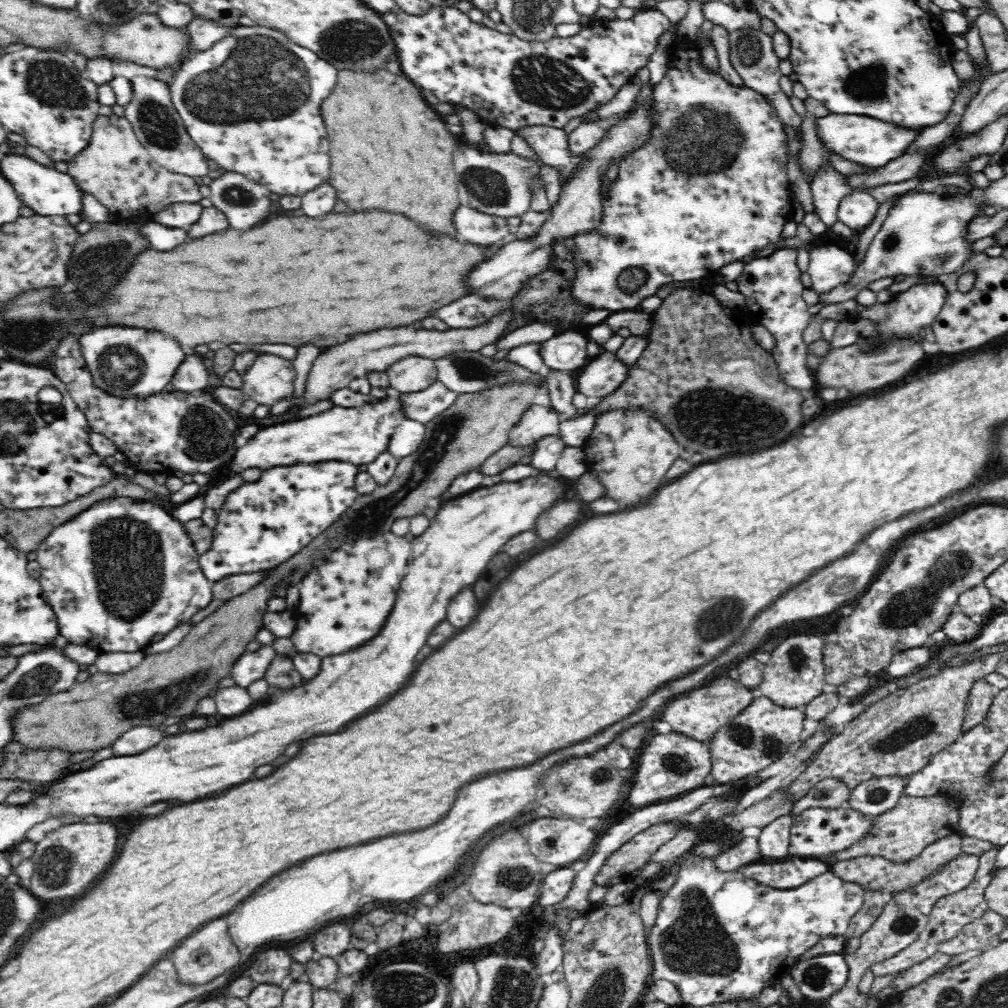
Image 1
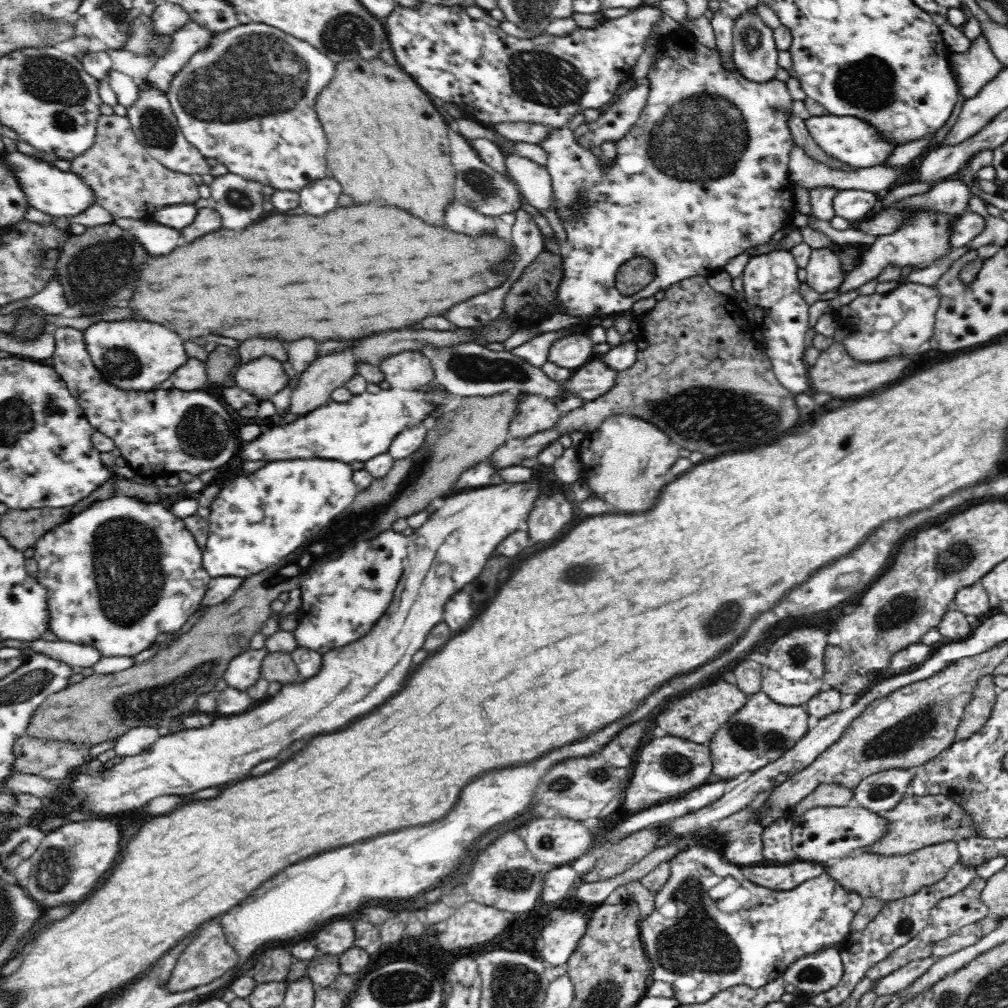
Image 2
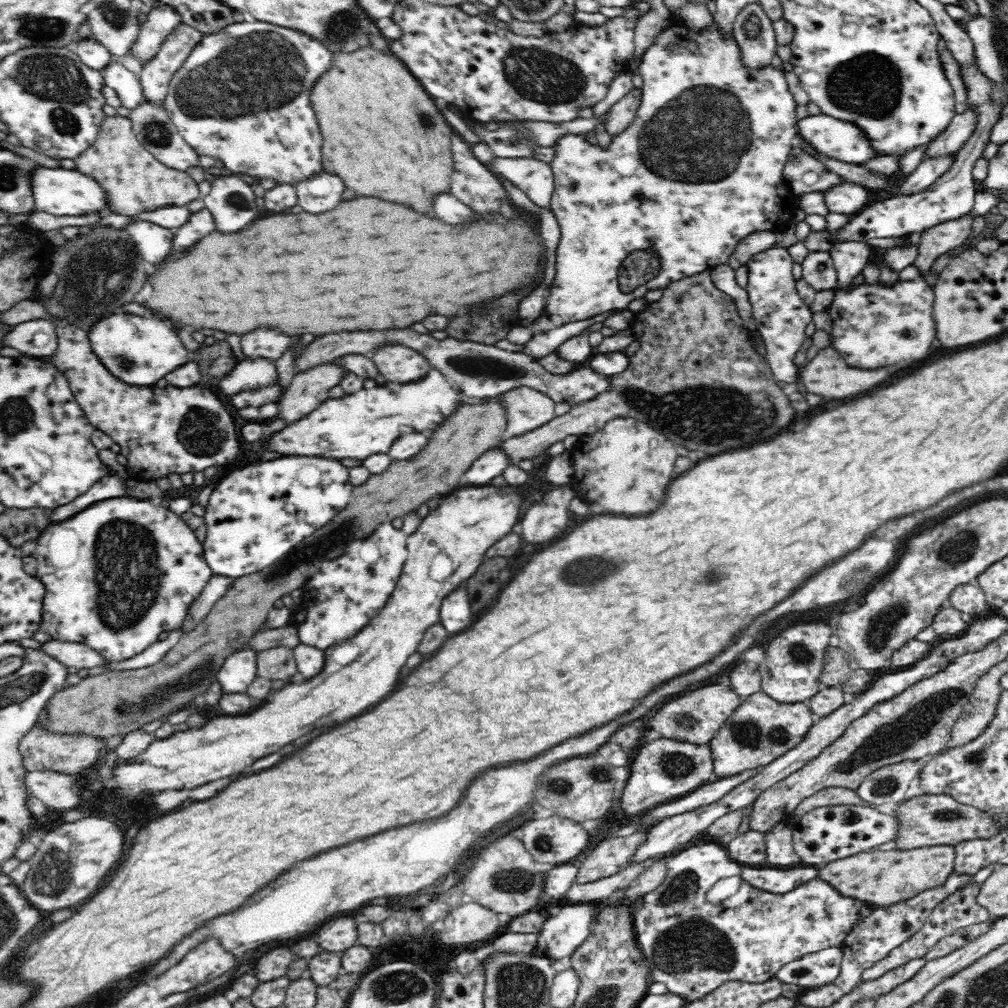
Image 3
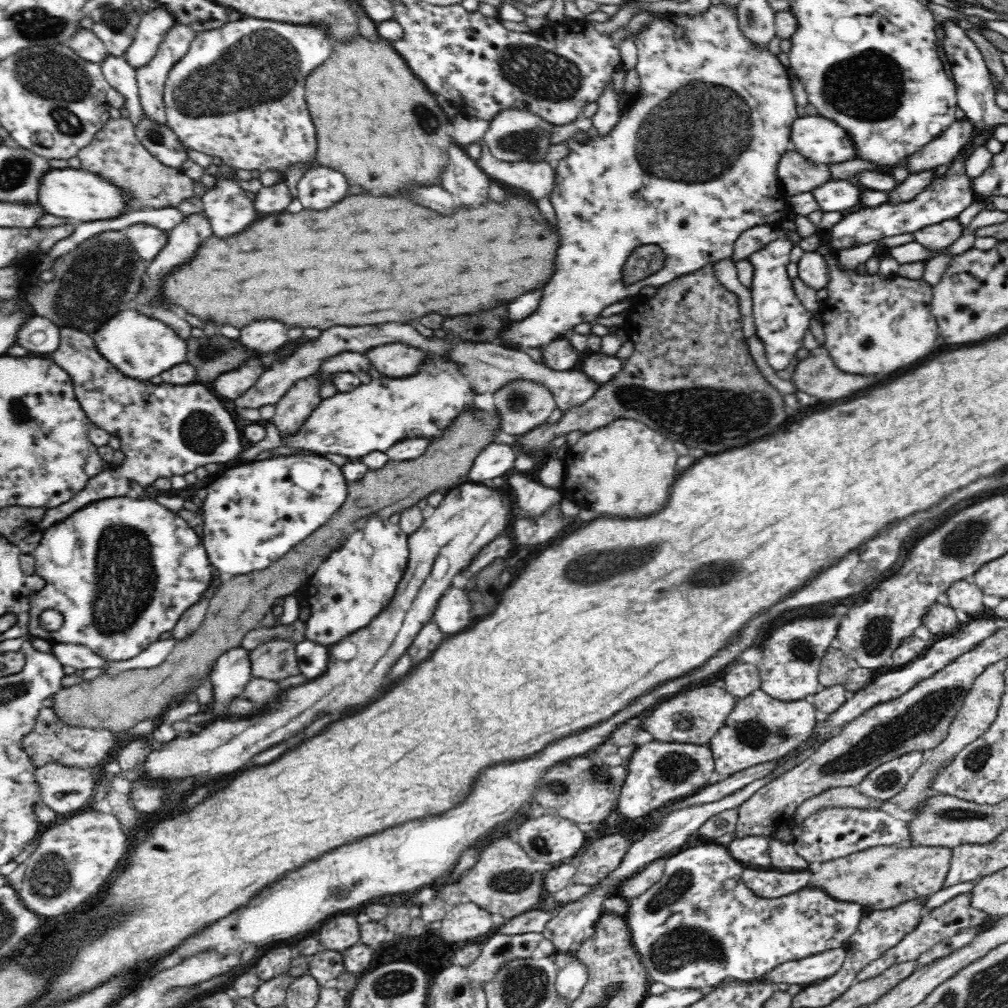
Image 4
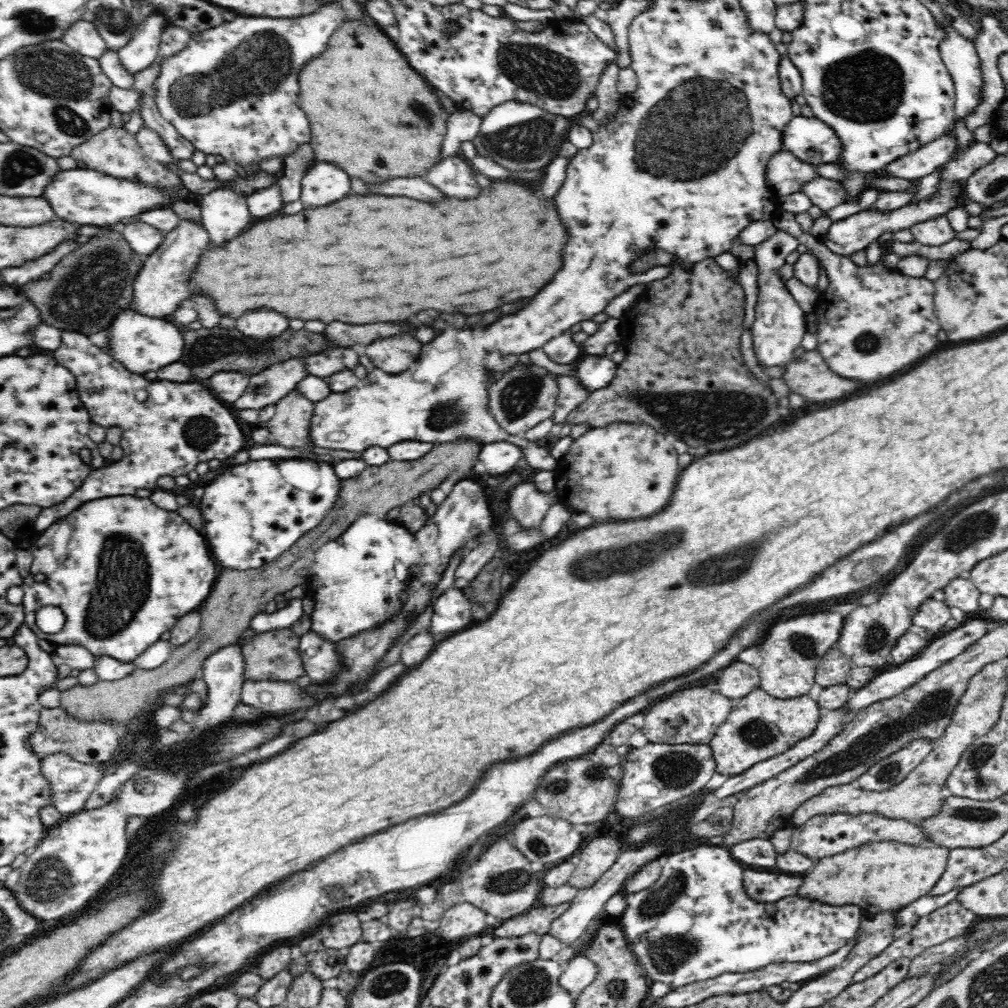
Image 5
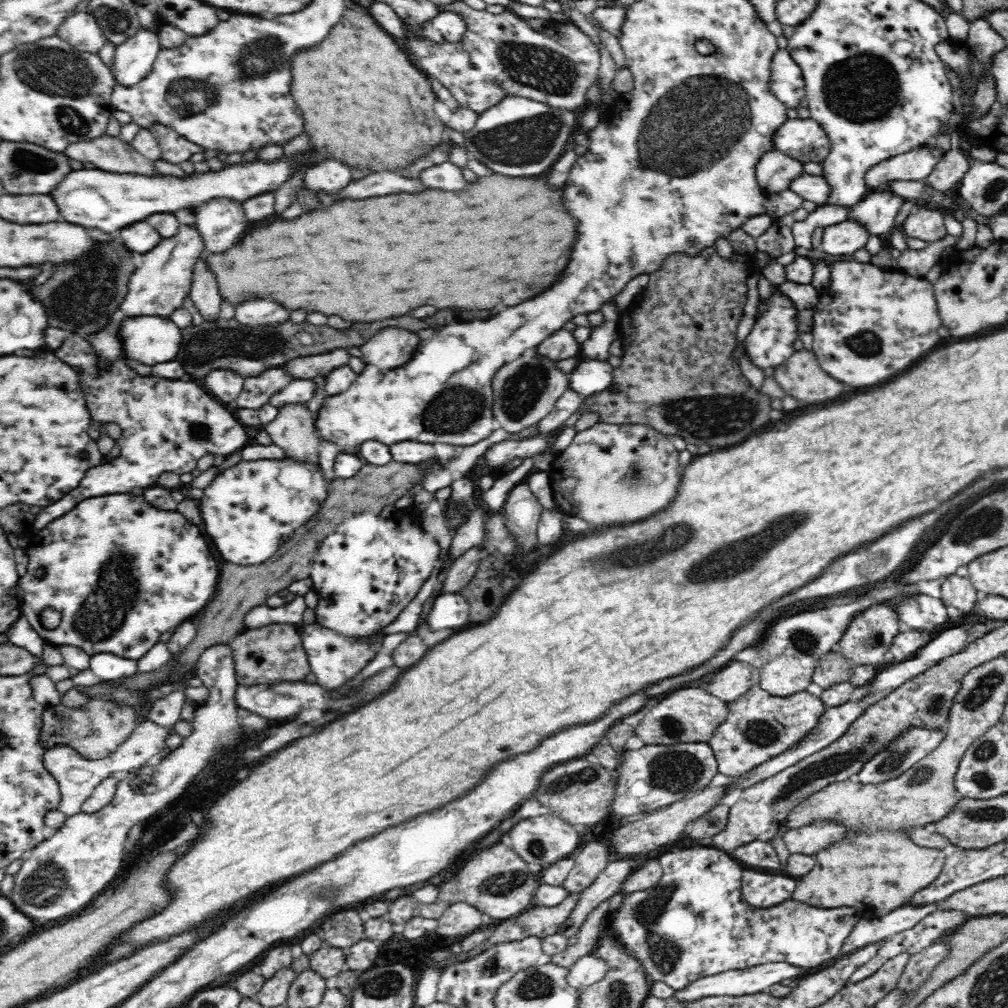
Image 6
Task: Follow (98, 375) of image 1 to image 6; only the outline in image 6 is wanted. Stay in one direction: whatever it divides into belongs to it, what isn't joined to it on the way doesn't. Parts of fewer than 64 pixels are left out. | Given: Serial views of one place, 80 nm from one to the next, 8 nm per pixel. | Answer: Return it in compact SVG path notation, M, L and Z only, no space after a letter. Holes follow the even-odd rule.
M138 316L122 323L124 359L132 359L145 365L171 361L181 343L181 328L162 316Z

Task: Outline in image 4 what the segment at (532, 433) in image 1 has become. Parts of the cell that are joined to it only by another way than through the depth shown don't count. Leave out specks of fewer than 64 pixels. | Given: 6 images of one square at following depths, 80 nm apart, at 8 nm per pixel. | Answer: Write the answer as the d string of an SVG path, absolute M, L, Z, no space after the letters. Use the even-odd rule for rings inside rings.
M516 378L516 380L510 380L510 382L498 387L491 394L495 406L494 414L499 418L499 426L504 432L514 436L525 435L536 427L545 424L557 407L552 389L543 382L537 382L537 380Z

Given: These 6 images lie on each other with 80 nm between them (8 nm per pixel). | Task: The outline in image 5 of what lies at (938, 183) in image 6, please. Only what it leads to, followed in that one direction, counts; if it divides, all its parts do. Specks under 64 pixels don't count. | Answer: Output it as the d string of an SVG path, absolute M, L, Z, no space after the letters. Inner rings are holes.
M987 143L972 144L968 150L960 152L956 146L950 158L942 166L938 174L939 182L963 182L974 172L974 169L992 162L997 154Z

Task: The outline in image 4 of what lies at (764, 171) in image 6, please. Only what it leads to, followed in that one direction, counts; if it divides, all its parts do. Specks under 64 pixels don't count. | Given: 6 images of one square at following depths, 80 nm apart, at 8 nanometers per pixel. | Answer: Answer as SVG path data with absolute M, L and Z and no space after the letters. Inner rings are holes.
M790 149L782 153L776 163L776 178L786 195L808 192L816 185L832 179L828 164L806 160Z

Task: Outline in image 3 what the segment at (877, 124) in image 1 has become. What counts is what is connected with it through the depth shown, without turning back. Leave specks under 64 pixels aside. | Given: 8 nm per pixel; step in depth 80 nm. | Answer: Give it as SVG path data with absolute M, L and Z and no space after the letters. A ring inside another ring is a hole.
M820 114L809 115L804 119L797 120L796 125L797 141L802 139L802 142L797 142L797 144L805 143L805 146L814 152L814 155L822 156L824 159L834 159L848 164L854 163L860 165L875 158L863 132L853 124Z

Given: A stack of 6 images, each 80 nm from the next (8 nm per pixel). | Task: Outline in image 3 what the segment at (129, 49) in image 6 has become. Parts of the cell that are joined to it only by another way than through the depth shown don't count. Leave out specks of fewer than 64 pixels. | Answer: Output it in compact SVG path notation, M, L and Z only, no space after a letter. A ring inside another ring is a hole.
M170 6L154 8L146 18L139 23L139 34L129 53L142 62L149 61L164 43L166 36L181 23L179 14Z

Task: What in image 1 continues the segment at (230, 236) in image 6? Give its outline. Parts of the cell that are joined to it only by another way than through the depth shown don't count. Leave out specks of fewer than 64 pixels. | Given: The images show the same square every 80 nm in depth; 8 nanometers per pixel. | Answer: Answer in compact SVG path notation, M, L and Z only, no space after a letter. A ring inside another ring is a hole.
M224 171L209 184L209 188L213 206L224 212L228 226L234 230L252 228L270 214L270 190L247 176Z

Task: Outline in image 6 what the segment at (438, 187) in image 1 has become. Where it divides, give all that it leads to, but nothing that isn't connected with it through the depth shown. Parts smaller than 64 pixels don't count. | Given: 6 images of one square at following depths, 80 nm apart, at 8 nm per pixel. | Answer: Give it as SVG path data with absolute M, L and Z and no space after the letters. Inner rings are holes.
M346 4L346 10L344 10L344 16L340 16L340 20L334 24L334 28L330 28L328 36L318 42L316 46L310 46L310 48L304 48L304 50L298 50L296 54L290 56L290 68L292 72L289 91L294 96L295 103L302 111L303 127L306 134L309 136L310 142L316 151L320 151L322 158L336 158L348 165L358 164L358 166L370 166L374 170L384 170L384 168L390 168L394 170L396 166L407 165L415 158L426 154L428 151L432 151L434 146L438 146L444 139L443 126L440 118L434 113L434 104L436 104L437 97L427 83L427 75L412 63L409 54L402 48L401 42L397 41L394 37L386 34L376 22L374 18L368 14L368 10L360 4Z

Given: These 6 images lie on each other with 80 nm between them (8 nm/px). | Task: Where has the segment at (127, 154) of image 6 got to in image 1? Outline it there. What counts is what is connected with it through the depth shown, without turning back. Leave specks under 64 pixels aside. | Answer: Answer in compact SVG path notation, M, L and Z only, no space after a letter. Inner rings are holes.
M114 113L100 115L94 122L90 144L67 163L67 172L78 181L84 192L97 198L117 220L146 221L168 205L194 204L203 198L194 177L160 167L144 148L125 116Z

